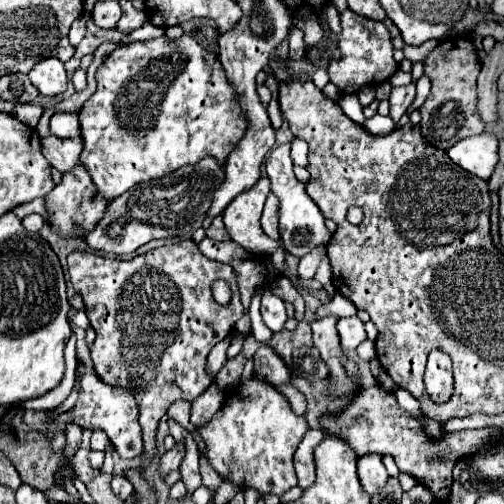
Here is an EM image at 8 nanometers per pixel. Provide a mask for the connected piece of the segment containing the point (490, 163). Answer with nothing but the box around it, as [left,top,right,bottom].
[448,132,498,180]

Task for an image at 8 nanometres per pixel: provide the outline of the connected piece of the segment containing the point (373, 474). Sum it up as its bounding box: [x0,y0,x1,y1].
[358,454,388,496]

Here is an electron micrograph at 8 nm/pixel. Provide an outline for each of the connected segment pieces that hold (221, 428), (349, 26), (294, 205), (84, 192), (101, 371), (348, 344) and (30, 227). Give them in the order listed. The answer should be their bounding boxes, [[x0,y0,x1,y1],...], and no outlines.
[[196,376,306,496],[328,10,398,94],[266,142,330,258],[46,164,108,238],[68,240,244,466],[338,316,366,352],[22,214,44,232]]

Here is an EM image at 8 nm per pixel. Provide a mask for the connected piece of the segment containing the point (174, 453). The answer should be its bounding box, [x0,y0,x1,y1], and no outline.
[160,444,184,474]

